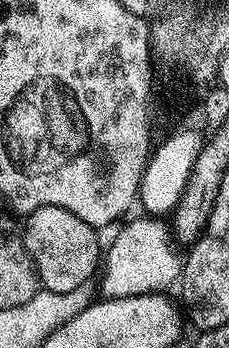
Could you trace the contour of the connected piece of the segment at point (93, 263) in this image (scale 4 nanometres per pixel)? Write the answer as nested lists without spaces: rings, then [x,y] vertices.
[[[38,207],[25,219],[26,228],[20,231],[20,238],[34,262],[39,284],[52,293],[72,293],[72,289],[87,286],[94,270],[97,272],[100,267],[99,232],[80,221],[76,213],[59,207]]]

